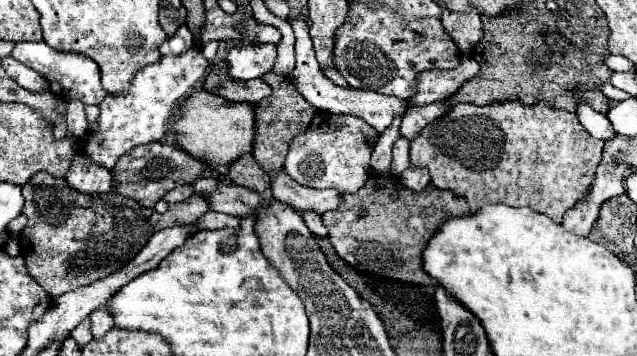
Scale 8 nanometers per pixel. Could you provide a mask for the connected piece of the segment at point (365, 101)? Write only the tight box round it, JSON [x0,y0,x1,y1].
[290,22,408,134]

